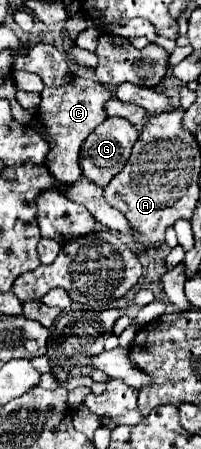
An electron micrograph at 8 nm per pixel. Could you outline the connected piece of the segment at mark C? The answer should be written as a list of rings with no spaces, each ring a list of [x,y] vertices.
[[[74,78],[74,82],[60,86],[60,88],[44,88],[42,90],[42,102],[38,108],[38,120],[50,128],[50,152],[46,158],[50,174],[58,182],[74,182],[82,174],[78,166],[78,156],[82,142],[88,138],[90,132],[94,132],[96,126],[100,126],[106,120],[104,104],[110,100],[112,94],[106,86],[86,80],[86,78]]]

